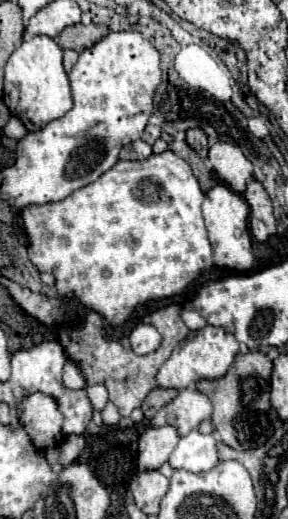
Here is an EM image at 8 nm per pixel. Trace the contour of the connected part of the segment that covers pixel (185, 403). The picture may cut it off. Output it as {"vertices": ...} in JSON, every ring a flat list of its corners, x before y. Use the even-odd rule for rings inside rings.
{"vertices":[[184,388,152,418,152,426,172,424,182,436,194,430,204,418,212,416,212,402,196,388]]}

